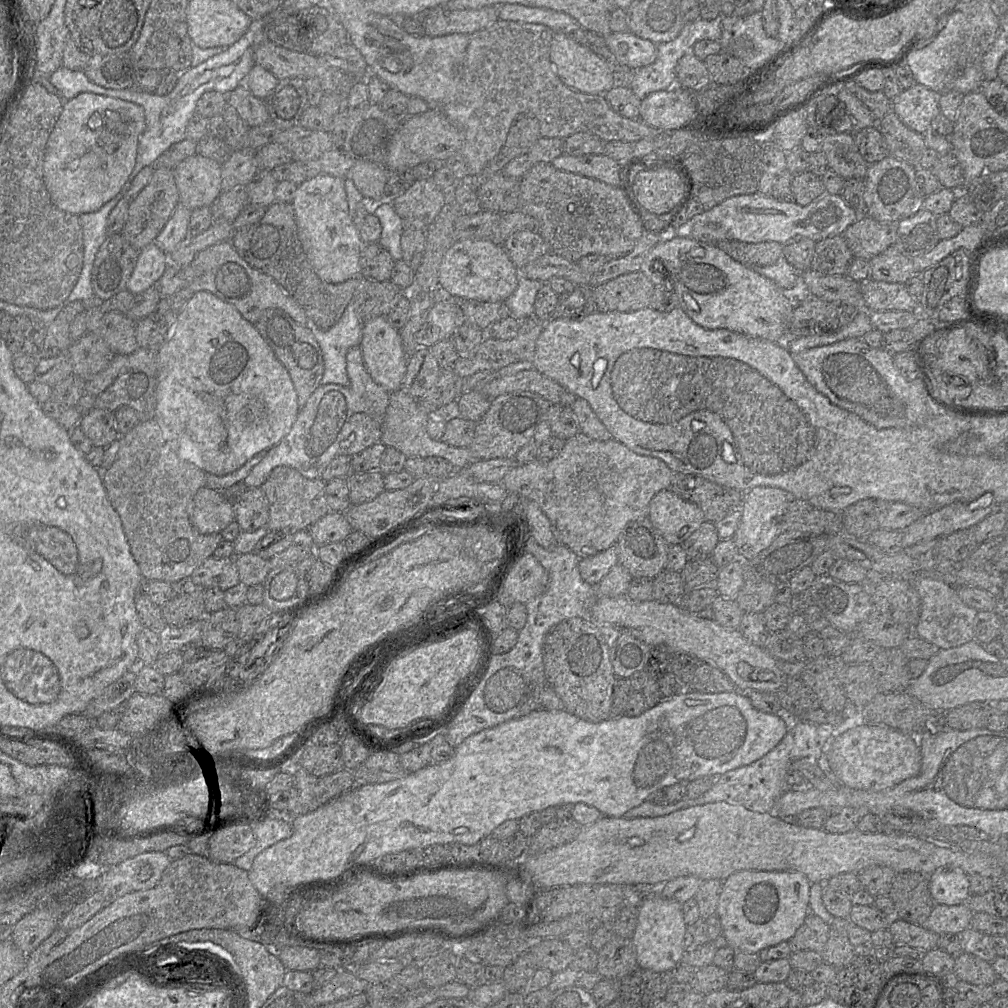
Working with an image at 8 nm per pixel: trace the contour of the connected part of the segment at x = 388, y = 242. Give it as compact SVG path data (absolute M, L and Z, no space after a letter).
M383 200L377 204L370 204L370 207L382 226L377 243L387 249L395 261L402 260L401 236L405 221L396 213L390 201Z

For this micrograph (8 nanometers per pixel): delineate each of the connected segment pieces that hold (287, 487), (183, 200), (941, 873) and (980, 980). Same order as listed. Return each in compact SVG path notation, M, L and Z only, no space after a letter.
M278 466L272 470L261 486L269 505L267 527L269 531L307 530L330 510L326 502L326 482L321 478L307 479L297 470L288 466Z
M195 154L173 168L179 192L179 205L190 210L210 207L222 189L222 166L209 158Z
M941 869L929 875L935 905L960 905L970 898L970 879L959 870Z
M965 952L955 958L953 972L959 981L977 986L992 986L998 979L992 963Z

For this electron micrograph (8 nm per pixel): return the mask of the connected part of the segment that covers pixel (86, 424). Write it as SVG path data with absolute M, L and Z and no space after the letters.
M93 408L87 415L82 416L78 427L91 441L94 448L107 448L120 438L116 429L114 412Z

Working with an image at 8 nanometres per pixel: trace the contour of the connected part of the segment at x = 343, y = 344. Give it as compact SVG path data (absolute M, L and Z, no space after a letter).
M355 295L339 321L330 329L320 329L311 319L306 326L314 334L322 351L324 374L322 384L349 385L346 355L354 346L360 346L363 323L355 310Z

